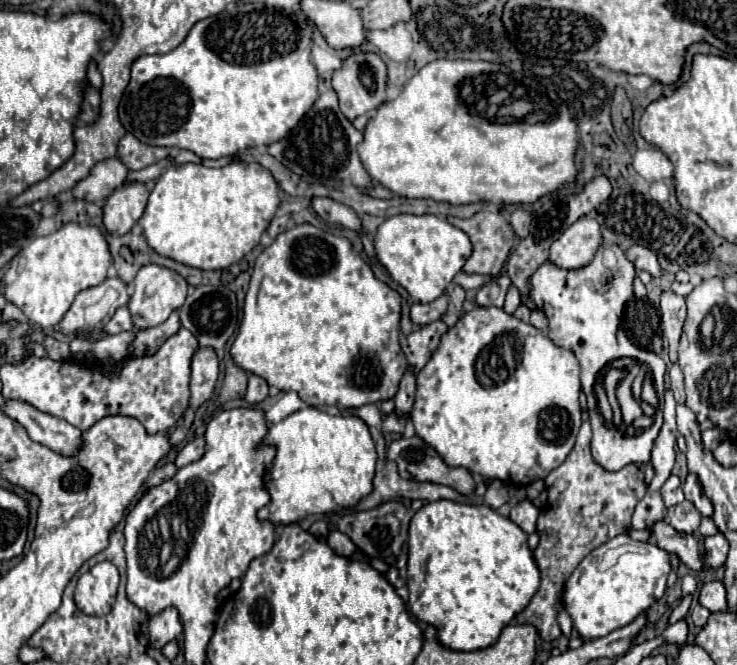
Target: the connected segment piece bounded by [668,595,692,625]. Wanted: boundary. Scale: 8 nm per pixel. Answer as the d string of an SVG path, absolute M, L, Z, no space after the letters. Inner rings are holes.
M692 595L683 597L678 606L673 609L669 617L669 625L676 623L680 619L684 618L688 613L692 602Z

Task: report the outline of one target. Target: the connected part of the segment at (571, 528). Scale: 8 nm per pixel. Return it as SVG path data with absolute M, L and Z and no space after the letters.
M585 420L577 436L575 448L571 450L567 460L545 478L549 498L537 522L537 532L541 540L533 552L537 566L541 570L541 588L531 598L527 608L517 616L517 622L535 624L541 638L547 642L561 636L557 614L563 602L565 580L593 548L605 544L605 540L611 540L617 534L629 534L633 540L643 542L651 540L651 532L647 528L645 530L631 528L631 514L637 502L647 492L643 466L629 464L617 472L609 472L591 458L589 442L591 442L591 424L589 420Z

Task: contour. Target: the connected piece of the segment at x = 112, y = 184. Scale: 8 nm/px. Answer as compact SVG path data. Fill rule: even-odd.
M107 158L93 166L91 174L79 180L73 188L73 196L89 202L97 202L107 198L113 190L117 190L127 178L127 166L119 158Z

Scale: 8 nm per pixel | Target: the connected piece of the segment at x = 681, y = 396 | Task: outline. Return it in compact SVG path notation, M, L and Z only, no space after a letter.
M673 364L669 368L669 378L671 378L671 390L675 394L677 404L685 404L685 384L683 384L683 372L679 364Z

